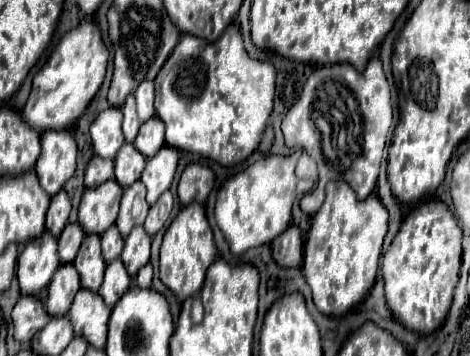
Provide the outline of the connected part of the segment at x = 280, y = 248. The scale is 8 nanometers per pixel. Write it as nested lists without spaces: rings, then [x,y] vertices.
[[[291,224],[285,234],[277,236],[271,242],[271,250],[273,250],[273,260],[279,266],[285,268],[293,268],[293,266],[301,266],[301,258],[303,258],[303,240],[301,240],[301,232],[295,224]]]

